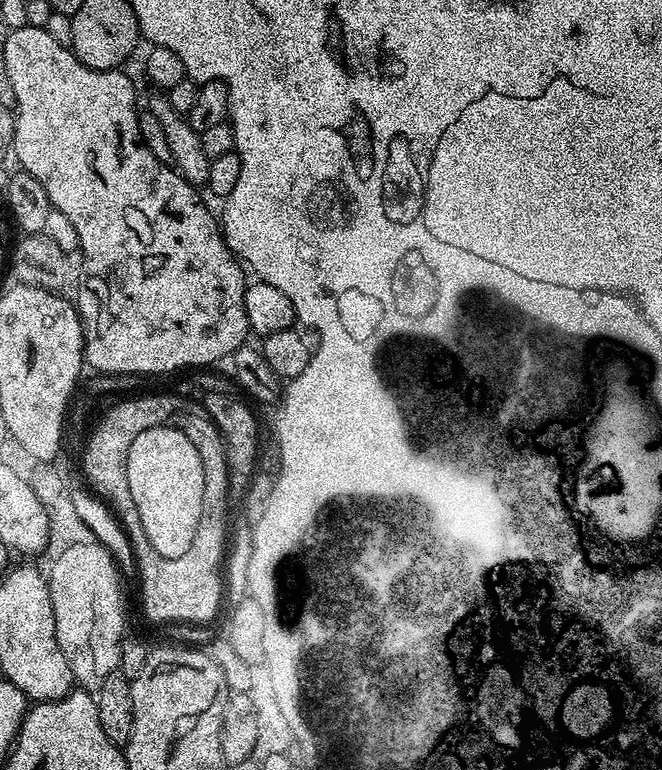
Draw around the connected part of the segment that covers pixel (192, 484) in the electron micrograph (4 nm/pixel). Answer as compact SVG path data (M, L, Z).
M161 426L142 430L134 443L130 445L130 454L126 462L126 475L130 482L130 493L134 498L134 506L138 508L138 527L145 540L150 542L152 551L162 558L179 559L190 547L196 535L201 531L203 521L202 488L203 470L202 461L194 442L190 442L182 430L171 426Z

